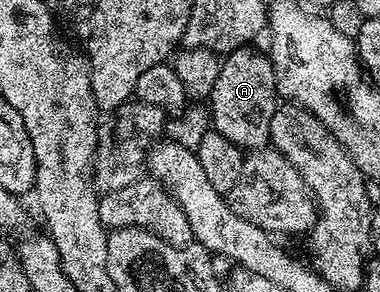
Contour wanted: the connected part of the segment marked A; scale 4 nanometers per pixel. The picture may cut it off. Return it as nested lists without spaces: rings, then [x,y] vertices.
[[[255,47],[236,49],[223,58],[217,83],[210,96],[211,124],[230,143],[245,151],[263,149],[270,141],[270,119],[278,108],[272,58]]]

